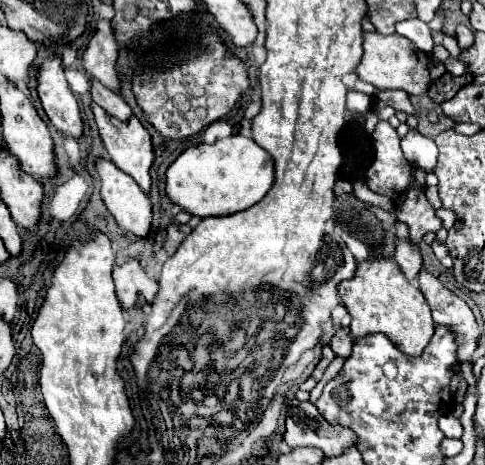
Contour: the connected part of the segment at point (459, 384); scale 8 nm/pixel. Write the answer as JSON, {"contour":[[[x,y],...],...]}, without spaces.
{"contour":[[[456,366],[456,376],[452,378],[452,390],[454,390],[454,396],[456,396],[456,402],[462,402],[464,398],[464,390],[468,388],[468,384],[464,382],[464,378],[458,374],[458,366]]]}

